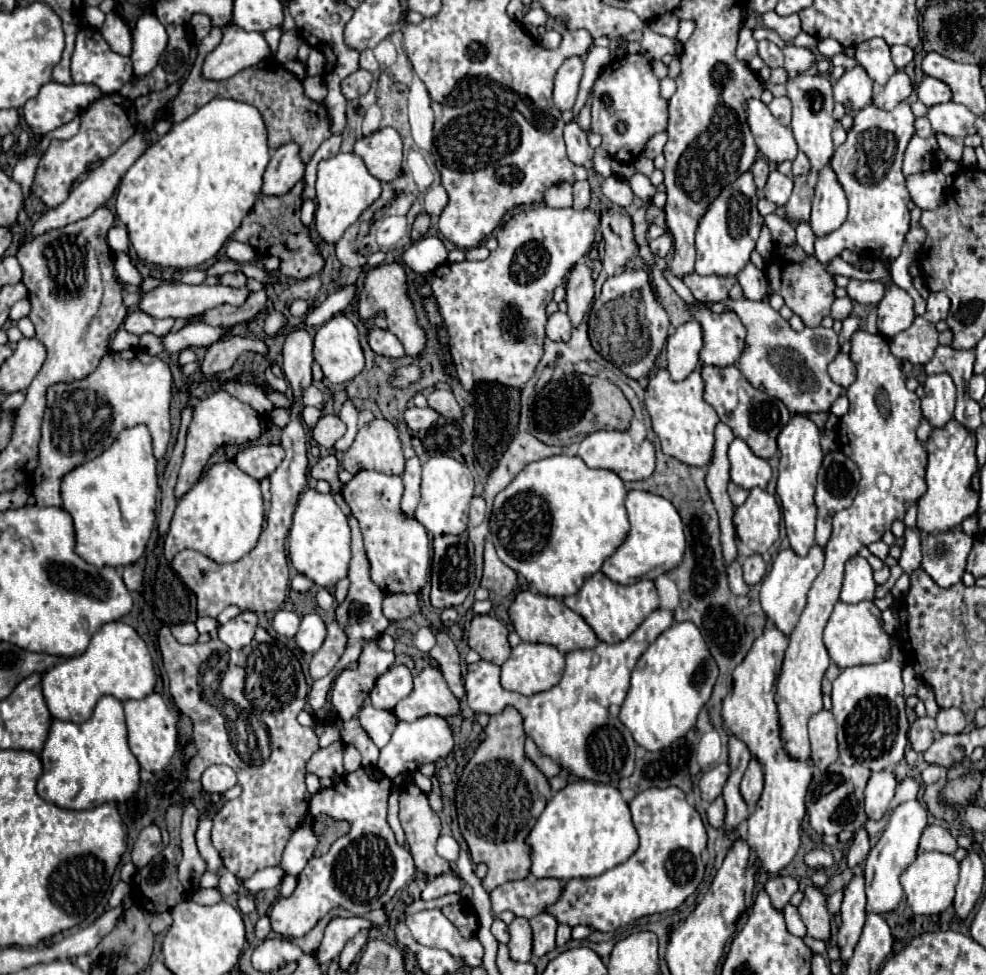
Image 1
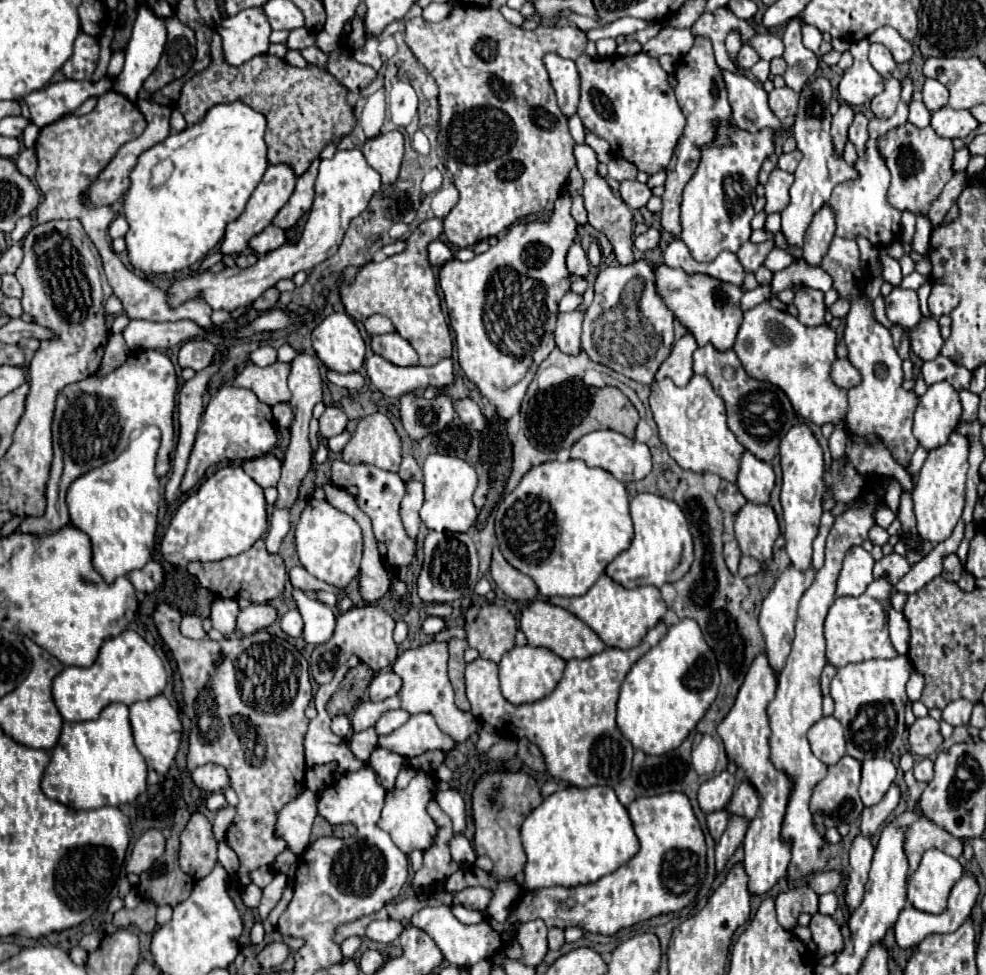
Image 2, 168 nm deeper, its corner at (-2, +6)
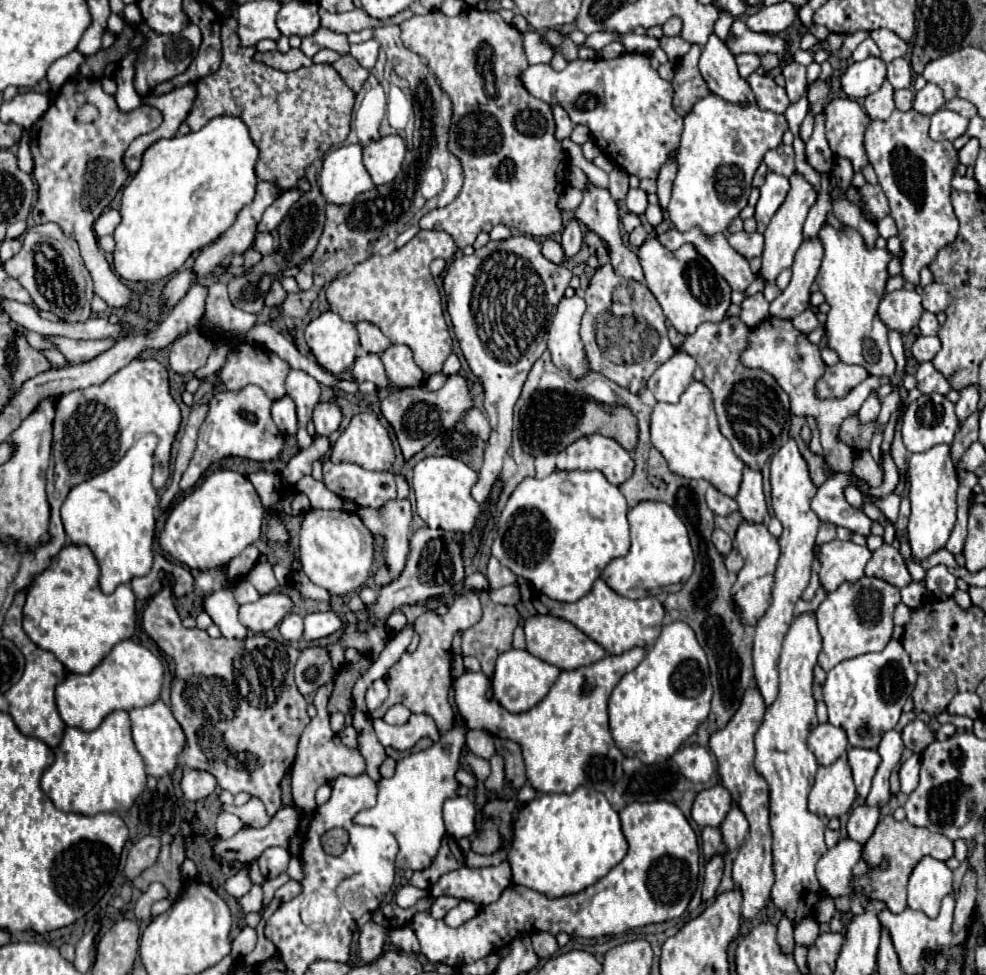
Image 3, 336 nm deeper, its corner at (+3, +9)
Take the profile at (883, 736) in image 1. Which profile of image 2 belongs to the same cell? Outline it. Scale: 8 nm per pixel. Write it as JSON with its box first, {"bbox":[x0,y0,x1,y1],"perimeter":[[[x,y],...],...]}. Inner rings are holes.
{"bbox":[831,655,911,761],"perimeter":[[[897,655],[895,659],[871,659],[871,661],[861,661],[861,663],[849,663],[839,669],[839,673],[831,681],[831,697],[835,701],[835,713],[833,717],[839,719],[839,723],[845,729],[845,741],[847,741],[847,755],[865,761],[873,757],[883,757],[883,759],[893,759],[895,753],[901,751],[903,741],[905,741],[905,703],[907,703],[907,693],[905,685],[911,673],[911,663],[907,655]]]}

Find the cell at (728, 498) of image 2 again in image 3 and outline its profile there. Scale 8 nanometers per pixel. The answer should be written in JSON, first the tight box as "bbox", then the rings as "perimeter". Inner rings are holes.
{"bbox":[706,486,738,516],"perimeter":[[[708,486],[708,490],[706,490],[706,504],[716,516],[728,516],[728,514],[738,510],[736,500],[720,494],[714,486]]]}

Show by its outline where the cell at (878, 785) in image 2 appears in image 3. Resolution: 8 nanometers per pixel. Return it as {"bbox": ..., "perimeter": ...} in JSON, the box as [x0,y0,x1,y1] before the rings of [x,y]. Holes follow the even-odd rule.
{"bbox":[848,748,880,800],"perimeter":[[[850,748],[848,750],[848,766],[852,768],[856,792],[860,800],[866,800],[870,792],[872,778],[876,774],[876,768],[880,764],[880,754],[876,750],[860,750],[860,748]]]}

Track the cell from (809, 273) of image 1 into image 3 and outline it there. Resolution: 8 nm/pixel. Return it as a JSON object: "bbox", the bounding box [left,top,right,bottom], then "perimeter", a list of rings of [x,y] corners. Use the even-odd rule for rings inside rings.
{"bbox":[792,310,820,334],"perimeter":[[[806,310],[806,312],[802,312],[800,316],[796,316],[796,318],[792,320],[792,324],[794,324],[796,330],[800,330],[800,332],[804,332],[804,334],[810,334],[812,330],[816,330],[816,328],[820,326],[812,310]]]}

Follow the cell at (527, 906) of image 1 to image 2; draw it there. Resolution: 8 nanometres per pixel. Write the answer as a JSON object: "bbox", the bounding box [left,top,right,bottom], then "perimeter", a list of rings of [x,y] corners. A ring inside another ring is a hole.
{"bbox":[453,887,493,915],"perimeter":[[[469,887],[469,889],[463,889],[455,895],[453,905],[463,905],[467,909],[475,909],[475,911],[487,915],[485,911],[487,911],[491,897],[493,897],[493,893],[485,887]]]}

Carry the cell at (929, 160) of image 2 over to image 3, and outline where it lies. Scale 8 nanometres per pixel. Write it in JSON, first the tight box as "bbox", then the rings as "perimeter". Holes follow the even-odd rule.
{"bbox":[864,110,958,284],"perimeter":[[[894,110],[884,122],[870,122],[864,146],[870,164],[878,174],[878,182],[890,202],[890,216],[896,220],[898,238],[902,242],[902,278],[918,284],[920,270],[928,266],[940,248],[950,246],[958,234],[958,218],[950,204],[952,172],[958,164],[958,150],[952,142],[934,142],[928,136],[930,118],[916,110]]]}

